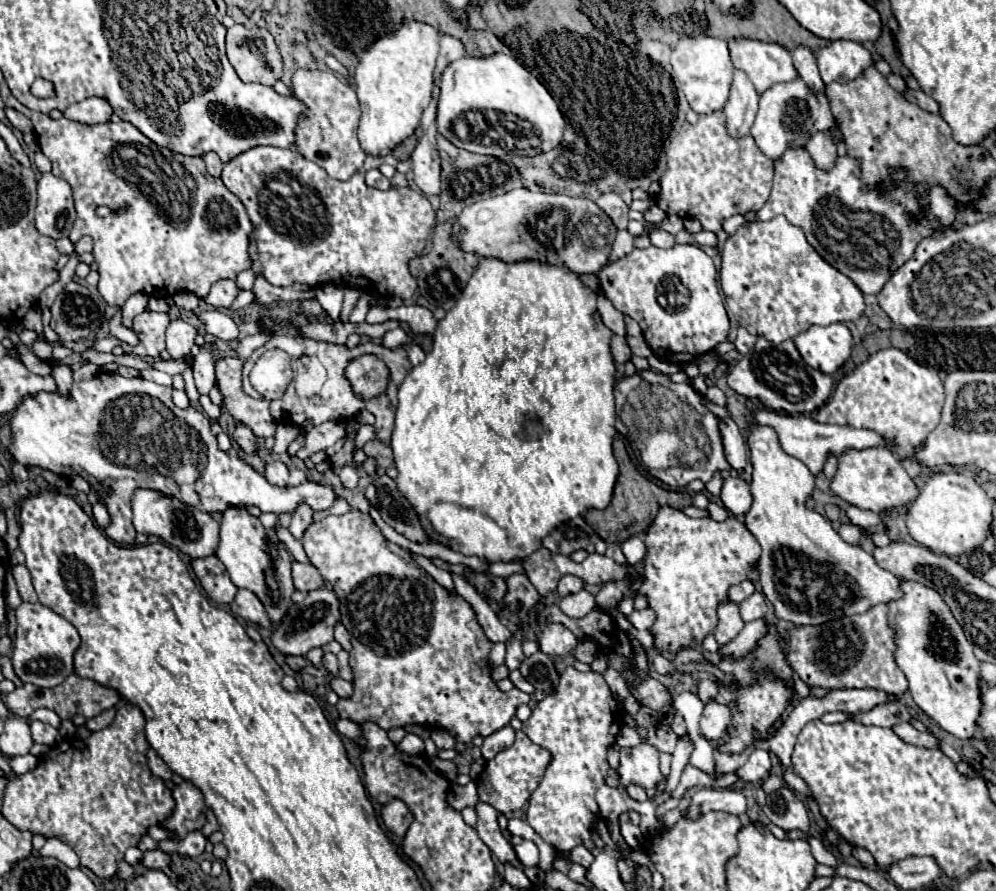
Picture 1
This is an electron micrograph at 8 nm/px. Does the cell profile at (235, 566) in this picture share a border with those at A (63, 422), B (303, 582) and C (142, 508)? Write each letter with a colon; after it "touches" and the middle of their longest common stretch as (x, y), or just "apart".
A: touches (234, 507)
B: touches (291, 576)
C: touches (218, 539)

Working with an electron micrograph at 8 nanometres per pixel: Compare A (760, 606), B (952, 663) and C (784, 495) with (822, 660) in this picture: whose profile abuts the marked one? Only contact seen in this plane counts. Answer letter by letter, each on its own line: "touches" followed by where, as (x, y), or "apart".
A: apart
B: touches (894, 648)
C: touches (841, 616)

